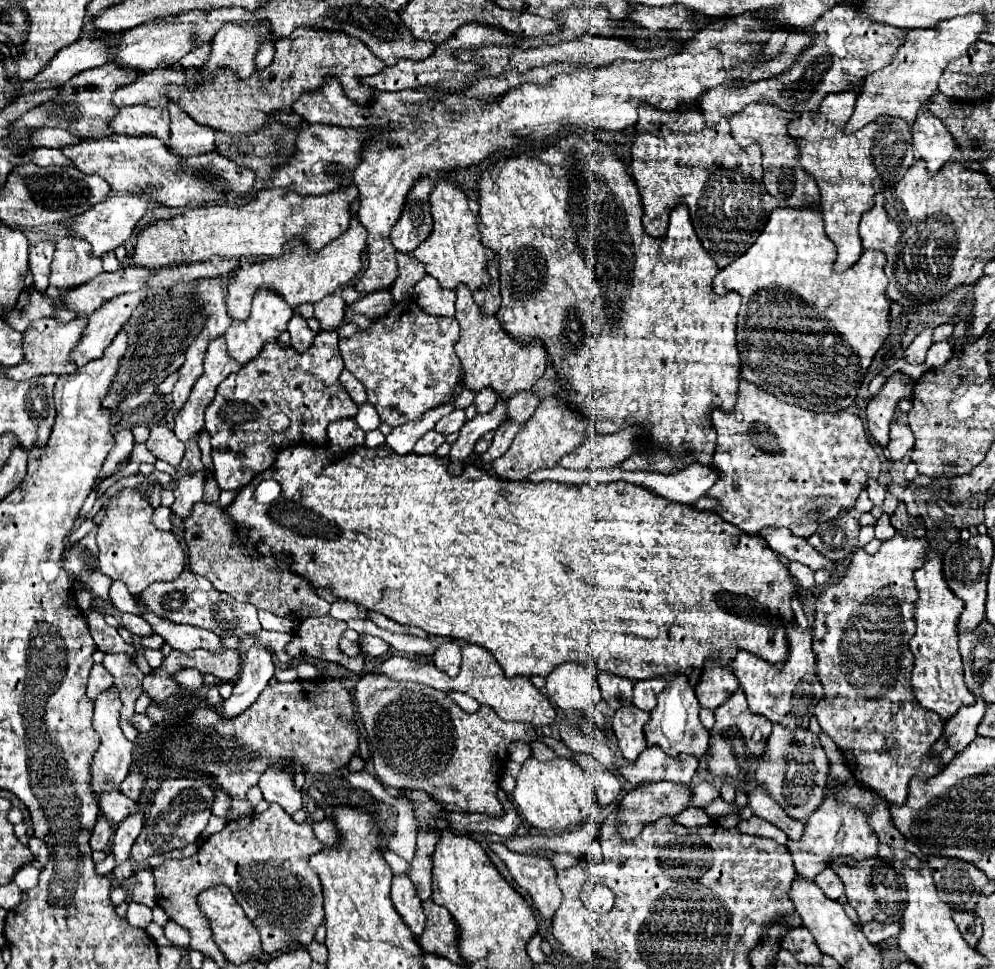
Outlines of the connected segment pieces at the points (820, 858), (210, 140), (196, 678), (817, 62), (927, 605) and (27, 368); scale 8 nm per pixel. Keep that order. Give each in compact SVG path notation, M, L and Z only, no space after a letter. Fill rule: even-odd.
M828 784L826 798L822 806L808 818L806 822L806 834L800 838L800 842L788 842L790 854L794 856L794 870L798 876L806 880L814 880L818 872L828 868L834 858L838 856L850 856L852 860L866 860L878 856L878 836L866 822L864 814L850 808L848 804L838 804L836 798L844 792L842 786ZM798 854L808 854L810 860L798 860Z
M168 104L170 112L170 150L182 158L194 154L206 154L214 150L214 130L200 126L192 116L182 112L178 104Z
M198 670L178 672L178 684L180 684L184 690L190 690L190 692L198 692L198 690L202 690L202 686L204 686L202 674L200 674Z
M838 4L838 8L824 12L814 28L794 28L794 32L808 32L812 36L812 44L800 52L798 62L782 72L782 76L774 76L780 84L734 84L734 88L712 88L700 102L706 126L716 126L720 118L730 118L752 102L770 102L796 116L802 116L804 112L818 112L820 102L830 92L862 92L862 80L870 72L884 68L884 54L892 56L892 50L900 46L906 36L904 30L890 24L878 24L876 20L862 16L858 8L850 8L850 4ZM736 88L746 92L736 94Z
M928 550L926 562L920 570L914 572L918 600L914 610L916 634L910 640L910 650L914 654L912 668L912 692L920 706L934 710L942 720L948 720L958 712L960 706L970 706L976 698L968 692L964 684L962 658L958 652L958 632L956 622L964 610L962 600L958 600L946 586L942 574L942 554Z
M54 318L36 320L24 332L24 354L26 354L26 362L8 368L6 370L6 376L10 380L30 380L30 378L46 376L46 374L56 374L56 376L74 374L78 370L78 366L70 364L68 354L78 344L78 340L80 340L86 324L88 324L88 318L78 318L78 320L72 320L72 322L58 322Z

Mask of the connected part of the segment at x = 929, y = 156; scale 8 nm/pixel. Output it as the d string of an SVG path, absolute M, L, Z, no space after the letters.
M922 108L912 124L912 146L914 158L926 162L930 176L934 176L956 150L954 138L944 124L928 112L928 108Z

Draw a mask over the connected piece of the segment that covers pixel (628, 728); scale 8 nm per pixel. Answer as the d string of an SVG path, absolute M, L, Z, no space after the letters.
M626 706L616 710L612 718L612 732L618 738L618 746L622 750L622 756L628 762L634 762L640 752L646 748L644 738L644 724L650 720L648 712L640 712L634 706Z

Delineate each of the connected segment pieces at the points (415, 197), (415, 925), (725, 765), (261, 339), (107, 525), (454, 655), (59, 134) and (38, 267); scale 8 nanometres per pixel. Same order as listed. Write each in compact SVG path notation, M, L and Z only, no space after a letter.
M428 178L418 180L418 184L408 194L404 212L394 224L390 240L392 246L402 254L412 254L418 244L422 244L430 232L432 232L432 216L430 216L430 204L428 196L432 192L432 184Z
M406 874L396 876L392 880L390 898L392 898L392 904L394 904L396 912L400 914L402 922L406 922L410 932L418 938L422 934L422 930L424 930L426 918L424 918L424 912L422 912L420 898L416 896L414 884L410 882L410 878Z
M740 688L714 712L714 726L710 730L710 738L720 738L720 740L710 740L708 746L708 758L706 758L706 770L716 774L716 776L728 776L738 782L754 782L756 774L756 762L766 754L766 740L772 732L772 724L764 716L756 716L748 710L746 696L740 692Z
M260 290L254 296L252 302L252 312L250 318L246 322L232 322L232 326L226 330L226 346L230 352L230 358L236 360L240 366L246 366L250 360L254 360L258 356L258 352L264 348L264 344L268 344L270 340L278 340L282 332L286 332L286 324L292 316L292 308L282 300L282 296L268 292L268 290Z
M122 488L118 496L110 500L96 536L102 574L124 582L134 598L140 596L152 582L176 580L186 566L186 556L180 542L172 532L158 530L152 524L152 512L154 508L146 496L132 488Z
M456 642L442 644L434 654L434 666L448 676L458 676L460 672L460 646Z
M36 130L32 136L32 144L46 148L64 148L66 144L76 144L78 138L66 130Z
M40 242L30 248L30 260L28 268L34 276L32 288L38 292L44 292L48 288L48 276L50 276L50 264L54 256L54 244L52 242Z

